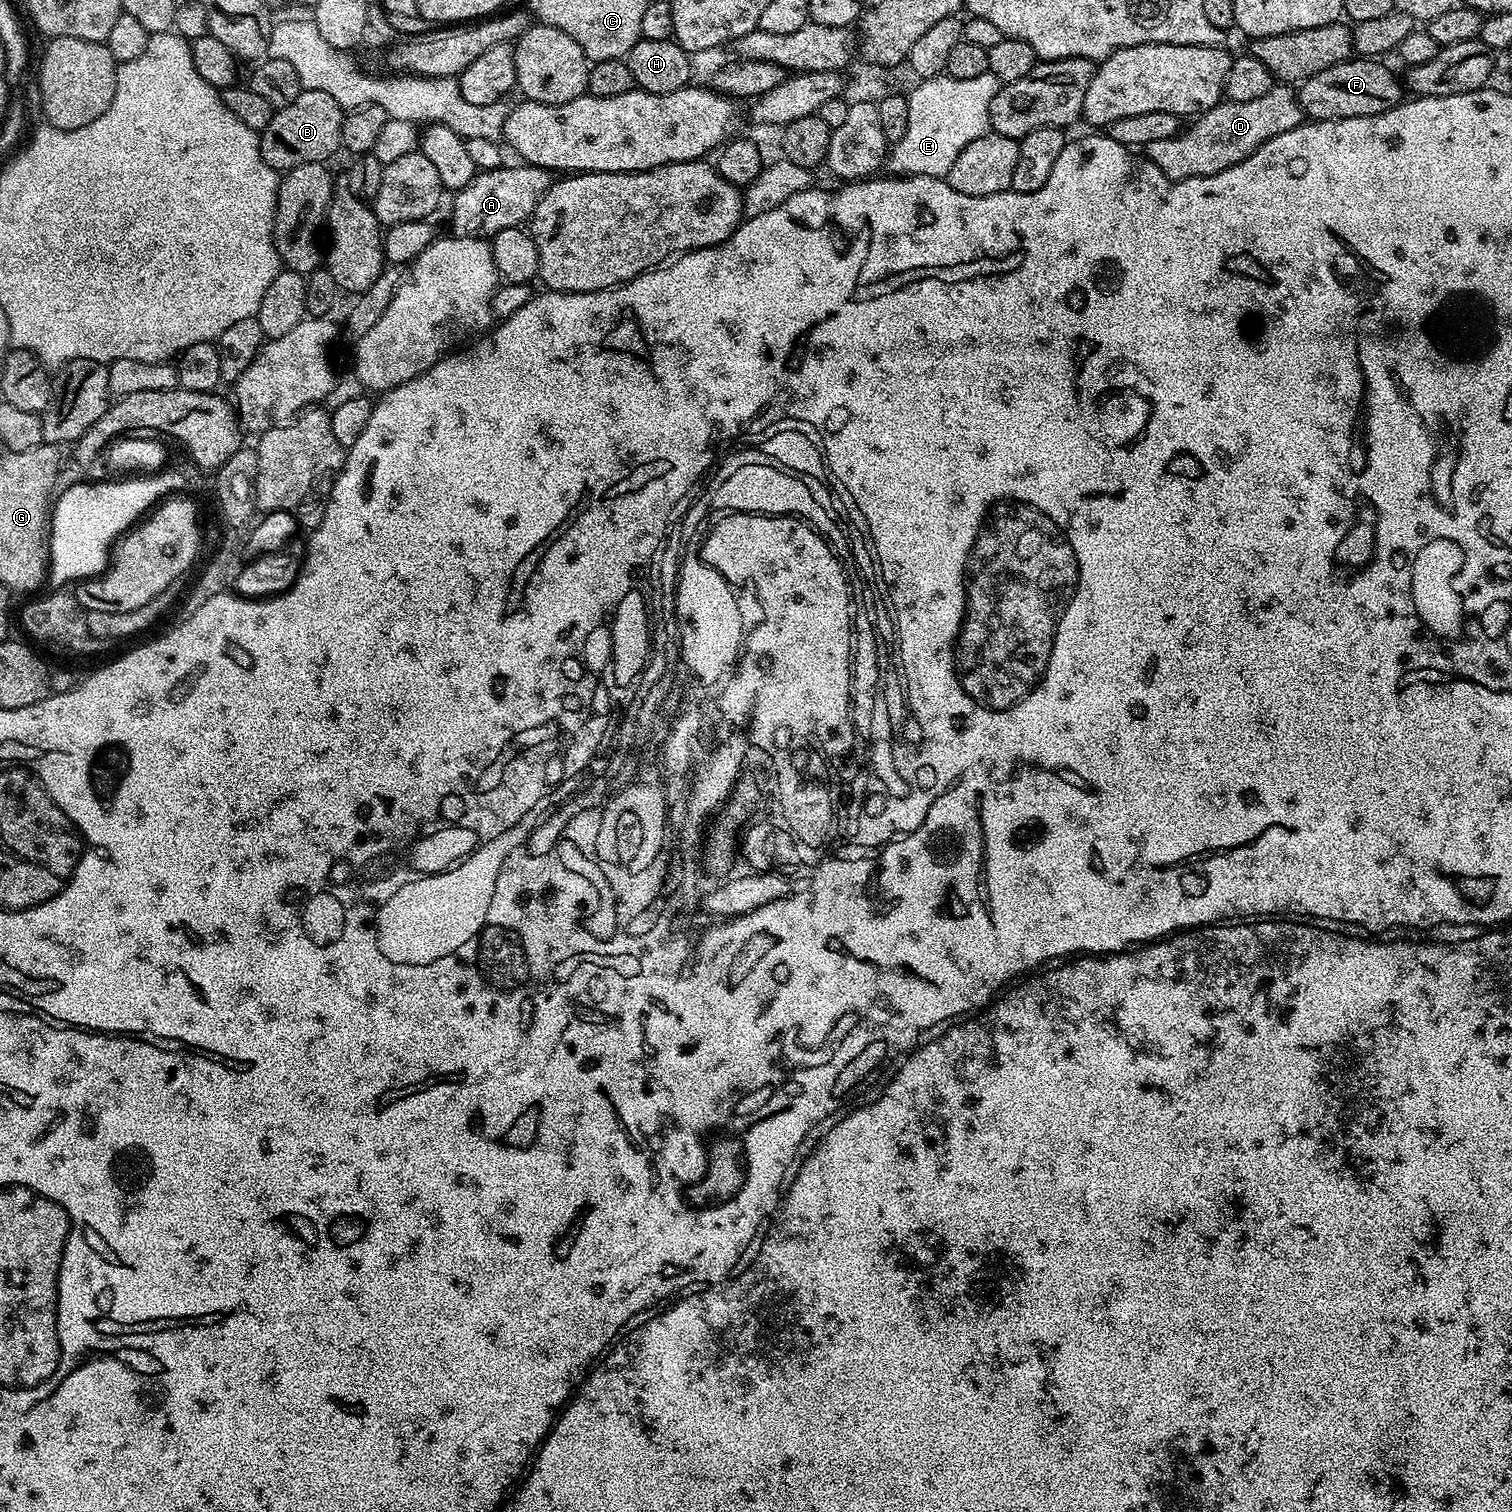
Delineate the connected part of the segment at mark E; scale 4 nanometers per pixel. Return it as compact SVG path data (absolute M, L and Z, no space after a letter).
M992 72L986 74L978 74L978 78L950 78L947 74L933 76L930 80L920 80L917 88L913 92L907 93L908 105L910 106L910 119L906 122L906 134L902 134L902 138L895 141L891 145L886 161L886 168L889 173L898 176L938 176L947 177L950 166L954 166L954 158L958 158L958 154L962 154L962 150L966 150L966 146L970 146L970 142L974 142L974 138L982 138L990 131L990 102L994 102L994 94L1000 88L1000 81L994 78Z

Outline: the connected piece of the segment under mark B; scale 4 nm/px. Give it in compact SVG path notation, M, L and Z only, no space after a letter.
M304 89L290 102L290 106L277 108L270 118L270 126L259 133L262 158L277 174L290 171L294 166L303 164L324 164L337 151L341 151L340 135L342 122L346 115L330 94L322 90Z

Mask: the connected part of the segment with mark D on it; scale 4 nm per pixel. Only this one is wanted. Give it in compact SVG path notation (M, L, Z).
M1284 82L1273 83L1262 98L1254 98L1250 102L1234 102L1225 99L1219 104L1215 104L1209 112L1202 112L1191 121L1189 126L1181 127L1180 132L1174 138L1162 138L1158 142L1150 142L1146 145L1146 155L1162 174L1169 176L1171 180L1185 180L1195 176L1209 176L1218 174L1254 154L1270 138L1278 138L1278 134L1286 134L1286 130L1294 130L1300 124L1305 123L1306 115L1299 102L1297 89Z

